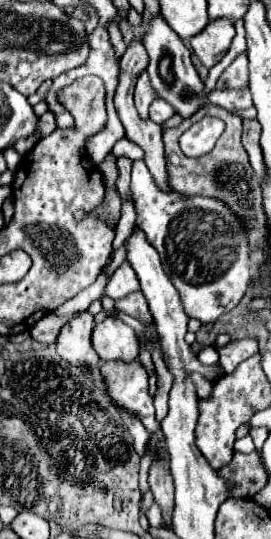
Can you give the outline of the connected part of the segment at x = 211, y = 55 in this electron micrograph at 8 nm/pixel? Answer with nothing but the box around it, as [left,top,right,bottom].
[190,18,234,68]

